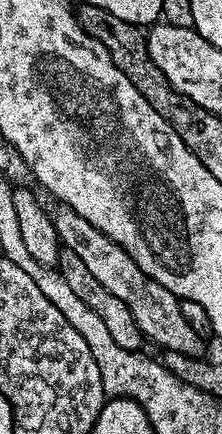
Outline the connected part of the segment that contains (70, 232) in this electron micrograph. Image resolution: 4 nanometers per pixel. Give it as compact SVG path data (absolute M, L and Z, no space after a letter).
M59 206L56 209L53 212L53 219L60 245L73 250L73 254L77 254L81 262L85 262L89 274L93 274L93 278L97 278L97 282L101 282L101 286L105 286L109 294L121 298L121 302L129 306L129 314L137 318L137 326L150 343L152 340L153 343L160 344L160 349L177 354L204 355L204 337L197 330L193 330L189 322L185 322L185 314L181 314L179 297L165 290L161 282L149 278L149 274L145 274L145 270L141 270L141 266L137 266L137 262L129 258L125 249L117 246L117 242L110 240L105 234L101 234L97 226L85 222L85 218L81 218L71 208Z

